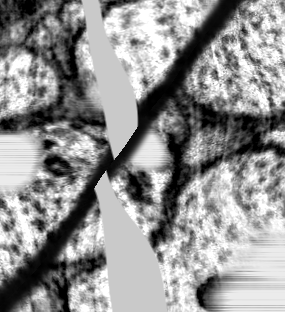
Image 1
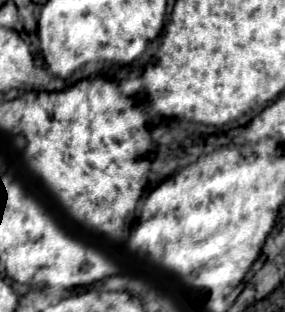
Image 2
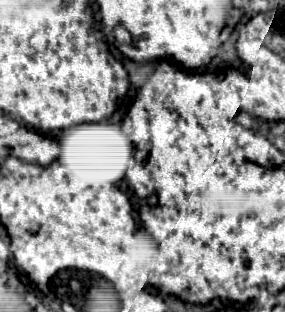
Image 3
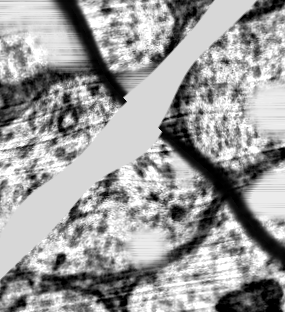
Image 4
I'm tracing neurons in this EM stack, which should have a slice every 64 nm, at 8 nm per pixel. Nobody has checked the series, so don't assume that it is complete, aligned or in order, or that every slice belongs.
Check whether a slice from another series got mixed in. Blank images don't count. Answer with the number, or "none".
none

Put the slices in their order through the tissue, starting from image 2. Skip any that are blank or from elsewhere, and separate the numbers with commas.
2, 4, 1, 3

